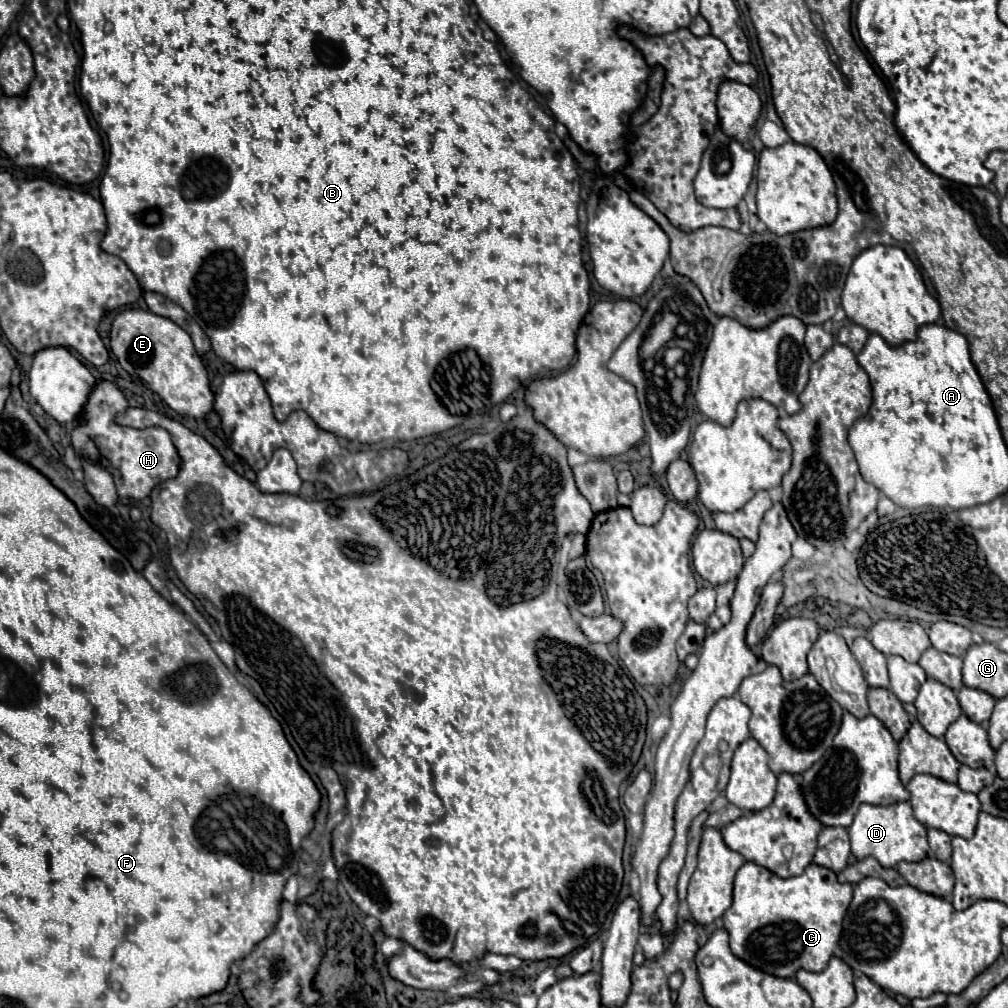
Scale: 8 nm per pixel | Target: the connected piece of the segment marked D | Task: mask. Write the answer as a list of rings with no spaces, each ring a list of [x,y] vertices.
[[[897,802],[891,806],[861,804],[853,824],[847,828],[851,838],[851,852],[857,860],[873,856],[883,868],[895,868],[899,862],[921,862],[927,858],[927,828],[915,820],[909,802]]]

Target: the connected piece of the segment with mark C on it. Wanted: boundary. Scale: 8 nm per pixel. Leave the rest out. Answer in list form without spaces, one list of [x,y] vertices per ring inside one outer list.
[[[745,862],[735,876],[733,904],[721,916],[733,954],[779,978],[793,978],[799,966],[821,972],[839,944],[851,892],[851,884],[841,884],[835,872],[817,864],[809,864],[801,876],[779,878],[763,866]]]

